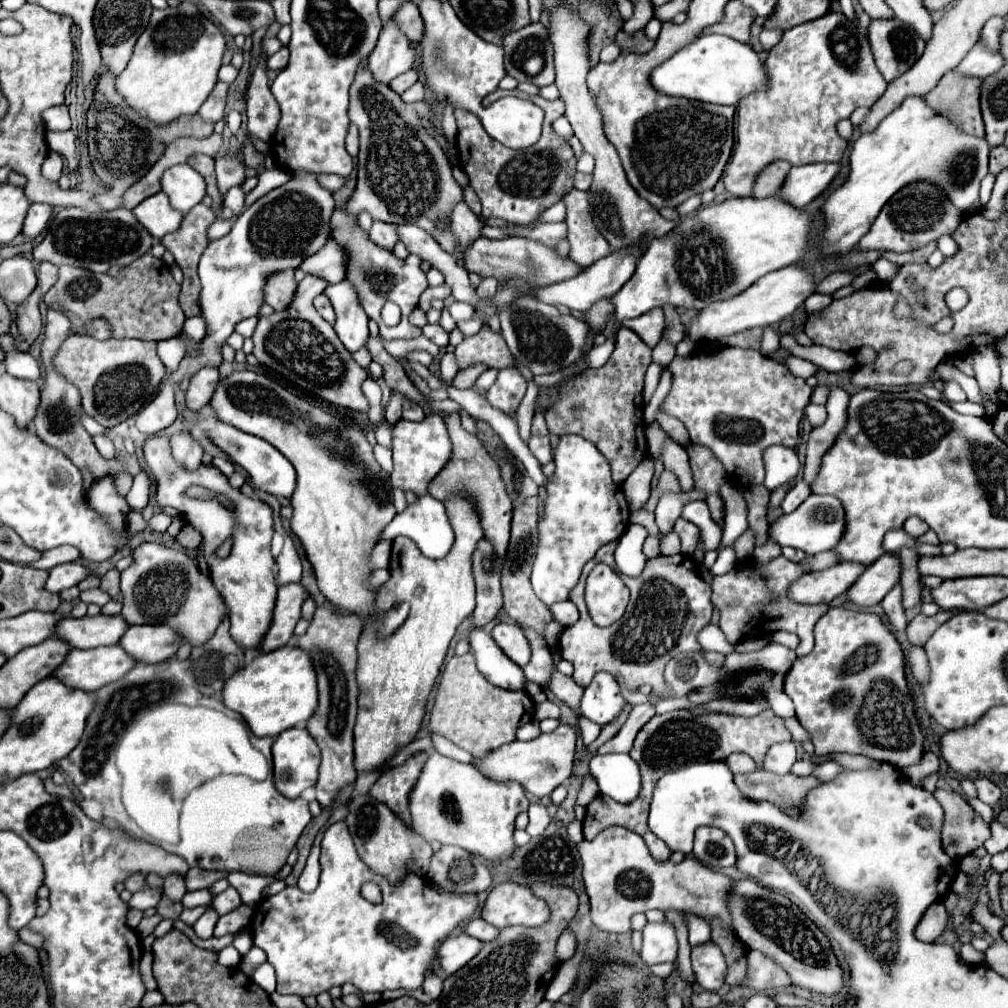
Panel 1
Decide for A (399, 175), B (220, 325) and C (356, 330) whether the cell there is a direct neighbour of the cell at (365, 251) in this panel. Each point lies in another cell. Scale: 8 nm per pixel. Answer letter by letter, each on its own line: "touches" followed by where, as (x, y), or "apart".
A: touches (348, 212)
B: touches (329, 222)
C: touches (357, 298)

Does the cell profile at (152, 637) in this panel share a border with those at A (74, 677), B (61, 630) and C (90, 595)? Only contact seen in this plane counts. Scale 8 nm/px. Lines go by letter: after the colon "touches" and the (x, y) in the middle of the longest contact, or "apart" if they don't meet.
A: touches (127, 652)
B: touches (123, 634)
C: apart

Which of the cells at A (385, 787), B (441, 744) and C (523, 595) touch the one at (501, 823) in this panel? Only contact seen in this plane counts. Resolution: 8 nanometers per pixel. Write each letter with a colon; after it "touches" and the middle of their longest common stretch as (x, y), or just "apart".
A: touches (413, 786)
B: touches (451, 757)
C: apart

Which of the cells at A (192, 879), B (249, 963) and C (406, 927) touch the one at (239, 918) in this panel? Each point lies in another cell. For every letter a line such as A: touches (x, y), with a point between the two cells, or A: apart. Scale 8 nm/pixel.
A: apart
B: apart
C: touches (252, 917)

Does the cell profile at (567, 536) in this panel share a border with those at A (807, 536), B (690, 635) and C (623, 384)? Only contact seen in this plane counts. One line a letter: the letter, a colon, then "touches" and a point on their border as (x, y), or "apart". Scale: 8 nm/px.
A: apart
B: touches (586, 563)
C: touches (598, 450)

